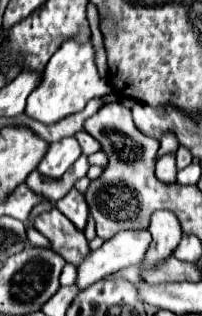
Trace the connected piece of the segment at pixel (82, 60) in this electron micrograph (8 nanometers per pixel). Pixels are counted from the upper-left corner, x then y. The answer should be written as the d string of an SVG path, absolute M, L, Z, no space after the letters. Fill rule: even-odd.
M67 39L59 47L59 51L49 59L49 63L41 75L41 83L37 85L33 95L29 95L25 115L29 115L35 121L41 121L43 125L53 125L53 123L61 121L63 117L81 111L89 99L103 97L107 93L111 93L111 87L109 87L109 83L103 83L97 73L91 41L81 45L75 39Z

